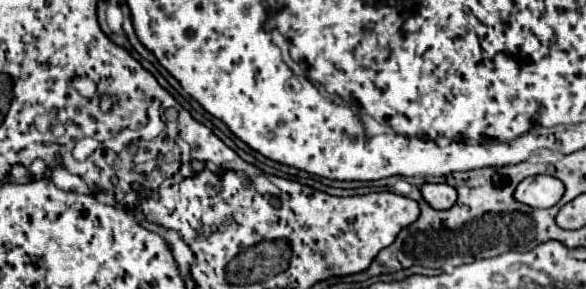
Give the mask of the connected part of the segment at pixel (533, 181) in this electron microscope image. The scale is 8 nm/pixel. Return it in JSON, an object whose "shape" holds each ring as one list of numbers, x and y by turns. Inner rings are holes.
{"shape":[[539,174,539,176,525,178,517,186,515,198,533,208,551,208,561,200,563,192,565,192,565,186,559,178,549,174]]}

